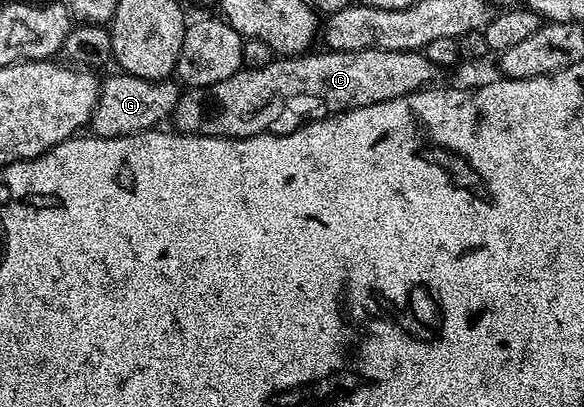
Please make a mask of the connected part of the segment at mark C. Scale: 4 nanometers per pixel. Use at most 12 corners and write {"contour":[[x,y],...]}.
{"contour":[[417,50],[275,56],[180,93],[174,129],[248,138],[432,85]]}

